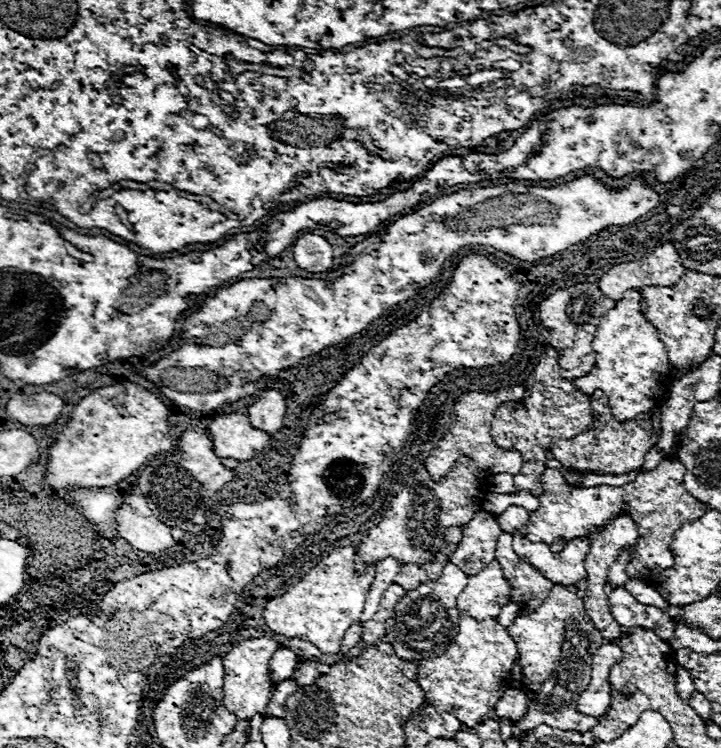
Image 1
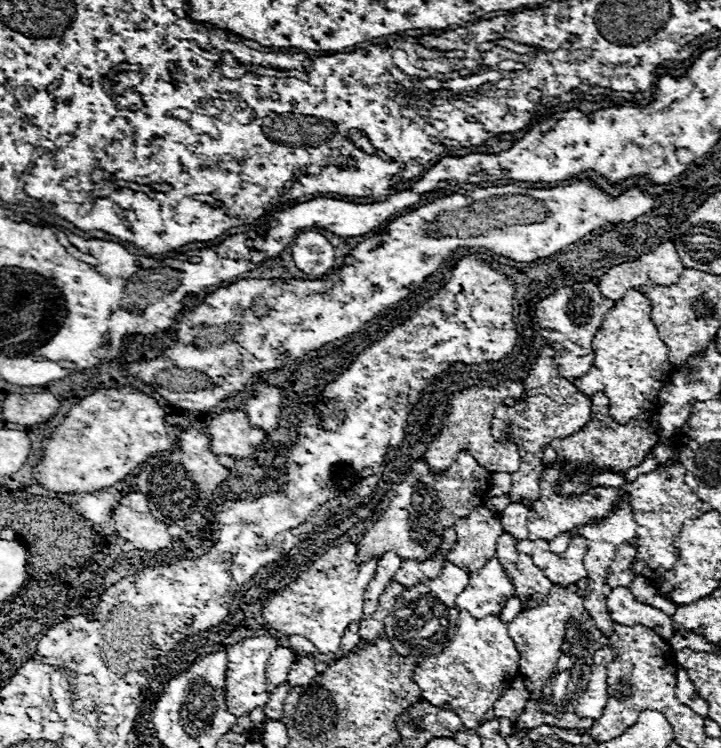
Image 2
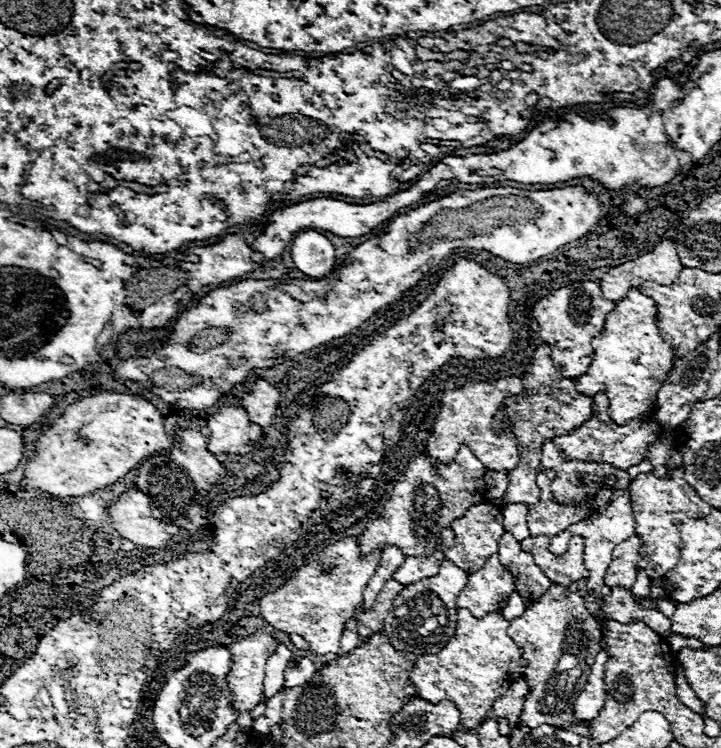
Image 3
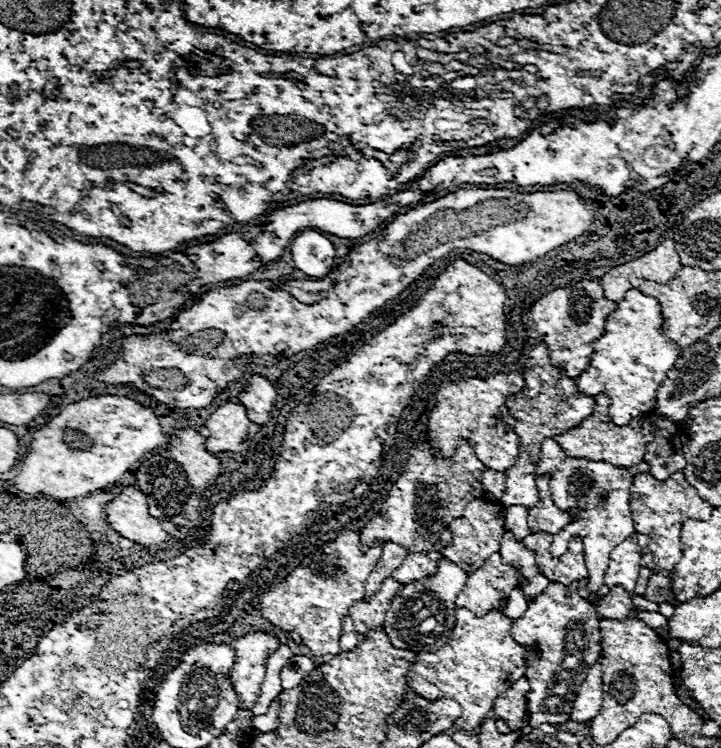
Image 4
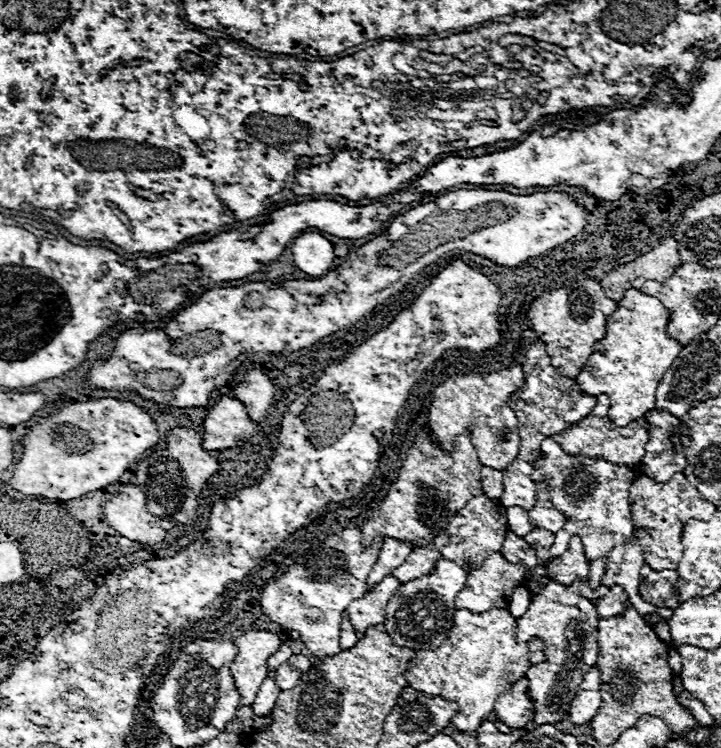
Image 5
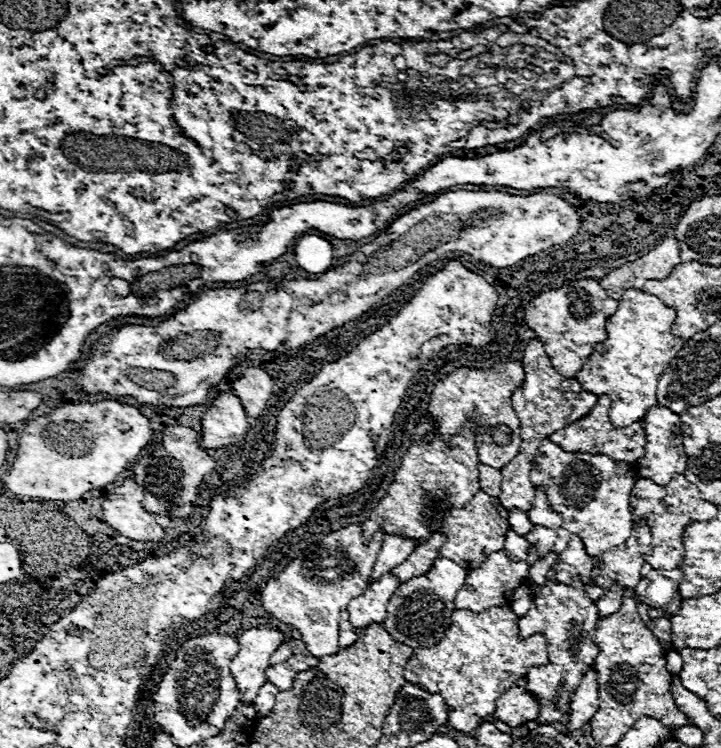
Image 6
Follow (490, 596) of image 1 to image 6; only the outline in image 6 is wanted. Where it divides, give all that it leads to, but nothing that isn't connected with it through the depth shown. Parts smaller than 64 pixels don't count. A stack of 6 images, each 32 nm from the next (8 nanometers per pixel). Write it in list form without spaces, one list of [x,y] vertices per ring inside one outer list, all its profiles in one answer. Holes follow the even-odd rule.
[[[506,550],[492,552],[480,564],[480,568],[474,568],[474,570],[468,572],[464,586],[456,592],[454,606],[458,610],[468,608],[468,610],[474,610],[474,612],[486,610],[488,606],[504,606],[504,604],[510,602],[514,590],[520,588],[522,584],[526,584],[526,576],[528,576],[528,562],[526,560],[510,560]]]

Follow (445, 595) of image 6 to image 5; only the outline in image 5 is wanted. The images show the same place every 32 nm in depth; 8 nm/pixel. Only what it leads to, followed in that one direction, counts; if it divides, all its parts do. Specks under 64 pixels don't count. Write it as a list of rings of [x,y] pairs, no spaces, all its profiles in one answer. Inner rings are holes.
[[[440,558],[432,574],[402,584],[386,608],[384,630],[390,634],[392,642],[412,650],[434,650],[440,646],[452,628],[452,616],[456,610],[454,598],[464,588],[466,576],[466,570],[462,570],[456,562]]]

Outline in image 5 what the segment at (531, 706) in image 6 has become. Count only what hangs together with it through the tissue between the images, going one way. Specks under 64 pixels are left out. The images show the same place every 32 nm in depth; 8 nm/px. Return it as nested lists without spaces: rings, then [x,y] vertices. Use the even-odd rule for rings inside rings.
[[[524,677],[516,681],[510,692],[502,694],[496,700],[494,714],[500,722],[510,728],[524,728],[534,718],[534,704],[528,696],[528,680]]]

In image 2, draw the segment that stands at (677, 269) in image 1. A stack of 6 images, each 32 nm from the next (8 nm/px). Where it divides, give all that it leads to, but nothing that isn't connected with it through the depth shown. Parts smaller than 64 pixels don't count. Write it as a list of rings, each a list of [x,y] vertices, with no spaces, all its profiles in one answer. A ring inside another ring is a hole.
[[[668,240],[668,242],[662,242],[654,252],[644,254],[634,262],[624,262],[620,266],[610,268],[600,278],[598,286],[604,298],[618,302],[624,298],[624,292],[628,288],[638,288],[638,286],[644,286],[646,282],[670,286],[680,278],[682,270],[684,266],[676,254],[676,248]]]

